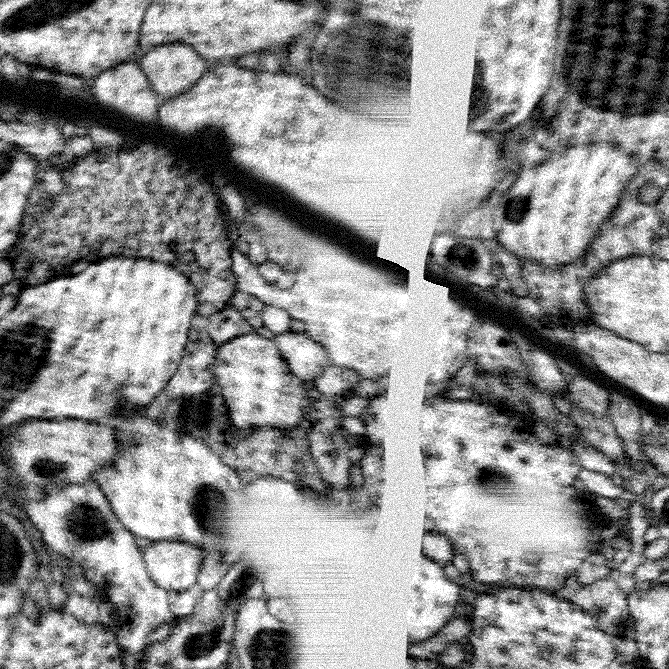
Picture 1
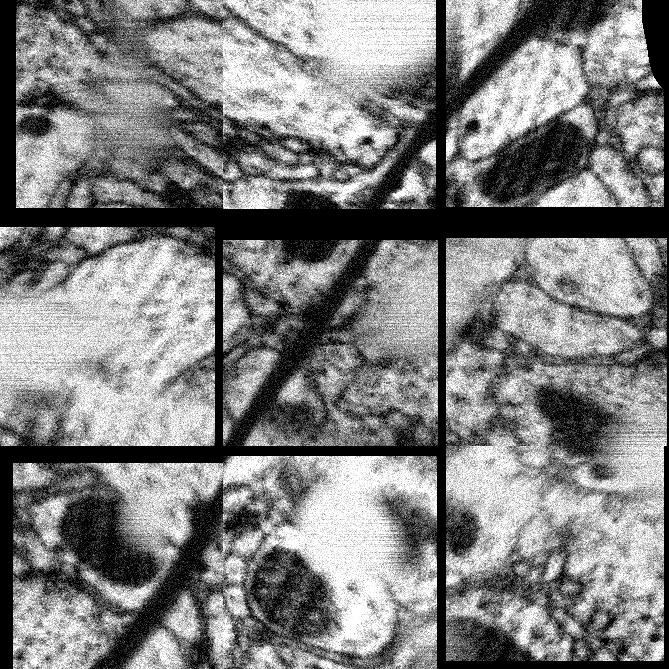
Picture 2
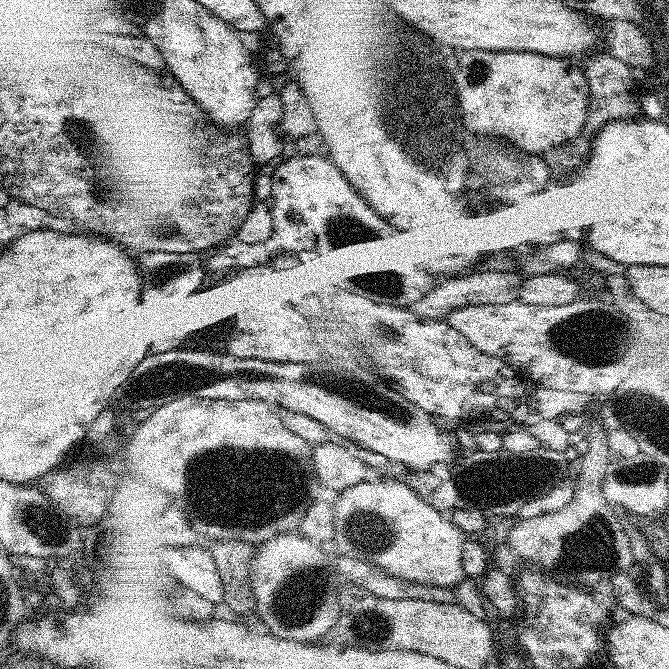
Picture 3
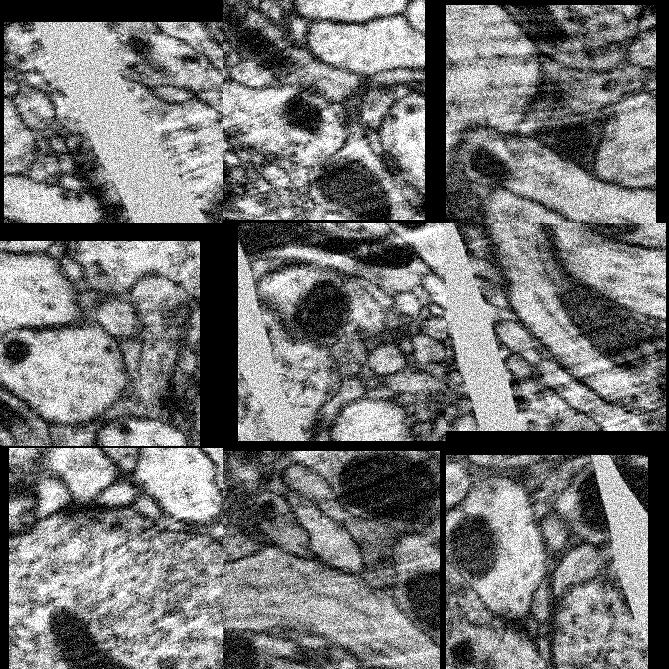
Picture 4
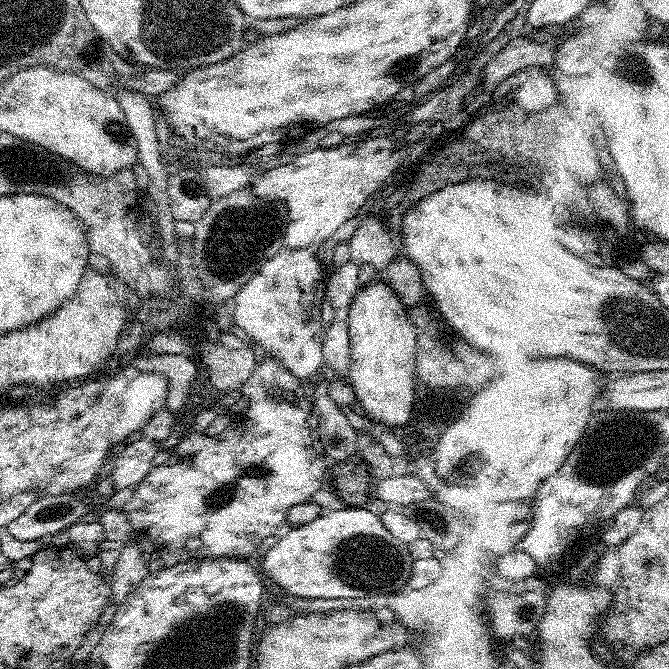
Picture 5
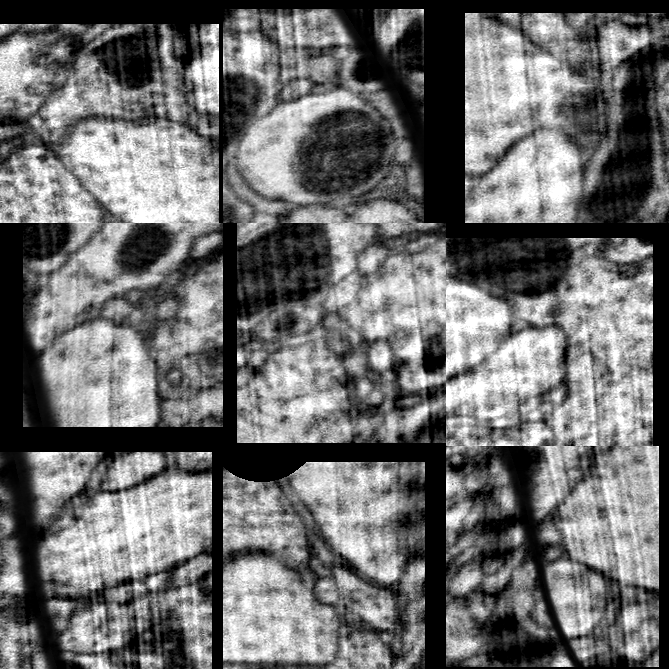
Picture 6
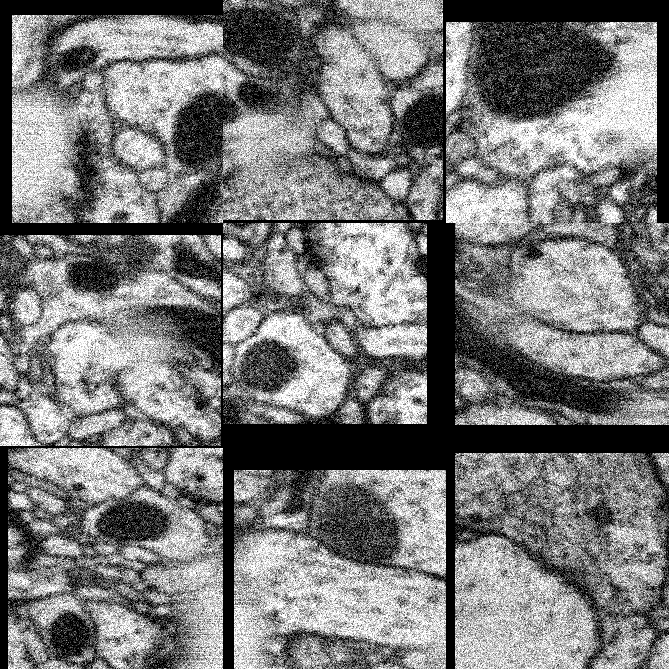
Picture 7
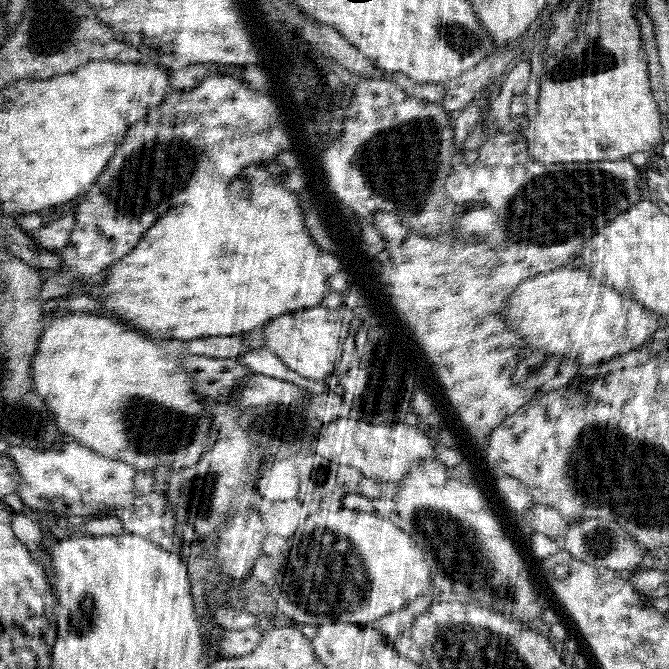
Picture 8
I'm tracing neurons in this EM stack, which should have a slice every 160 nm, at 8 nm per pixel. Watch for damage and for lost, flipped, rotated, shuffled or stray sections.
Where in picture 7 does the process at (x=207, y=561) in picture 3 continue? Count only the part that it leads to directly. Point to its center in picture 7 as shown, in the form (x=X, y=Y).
(x=118, y=211)

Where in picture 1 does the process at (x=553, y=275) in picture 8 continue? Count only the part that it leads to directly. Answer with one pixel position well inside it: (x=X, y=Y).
(x=627, y=366)

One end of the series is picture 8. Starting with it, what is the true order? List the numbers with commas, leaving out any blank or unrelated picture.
8, 6, 2, 5, 1, 7, 4, 3

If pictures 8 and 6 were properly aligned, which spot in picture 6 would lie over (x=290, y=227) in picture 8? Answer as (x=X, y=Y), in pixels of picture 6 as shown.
(x=578, y=475)

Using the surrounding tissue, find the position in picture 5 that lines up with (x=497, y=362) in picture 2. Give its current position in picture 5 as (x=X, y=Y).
(x=146, y=364)

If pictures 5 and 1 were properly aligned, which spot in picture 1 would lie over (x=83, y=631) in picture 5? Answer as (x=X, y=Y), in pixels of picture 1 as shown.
(x=651, y=653)

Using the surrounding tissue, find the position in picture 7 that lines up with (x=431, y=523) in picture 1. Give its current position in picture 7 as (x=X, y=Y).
(x=325, y=295)

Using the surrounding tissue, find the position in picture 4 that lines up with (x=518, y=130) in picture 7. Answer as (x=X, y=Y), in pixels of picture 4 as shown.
(x=119, y=256)

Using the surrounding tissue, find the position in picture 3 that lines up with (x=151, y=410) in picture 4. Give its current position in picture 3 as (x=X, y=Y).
(x=631, y=100)

